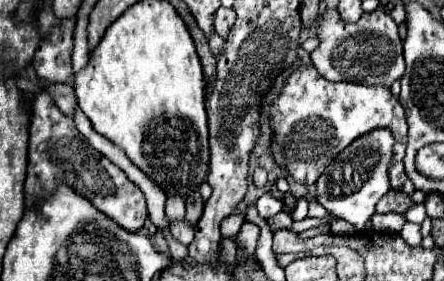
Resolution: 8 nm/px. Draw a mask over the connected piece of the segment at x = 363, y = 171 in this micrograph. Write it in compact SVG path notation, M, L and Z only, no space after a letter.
M374 129L374 133L358 137L358 141L342 149L342 153L338 153L338 157L320 175L316 189L318 203L336 217L352 223L356 229L362 229L364 223L374 215L376 203L390 191L388 167L392 161L392 149L394 135L390 129Z

